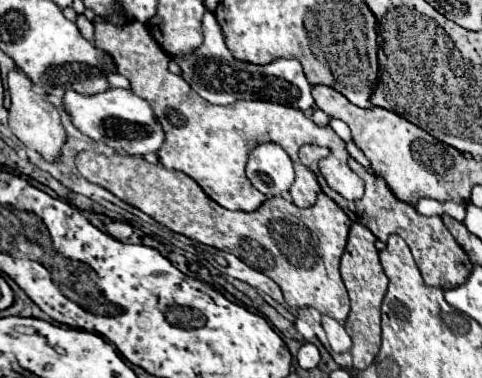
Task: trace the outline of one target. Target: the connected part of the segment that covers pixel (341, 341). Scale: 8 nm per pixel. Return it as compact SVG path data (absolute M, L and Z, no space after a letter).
M321 317L321 325L323 325L323 329L327 333L327 341L335 353L343 353L343 351L351 349L351 337L345 333L341 323L337 323L331 317Z

